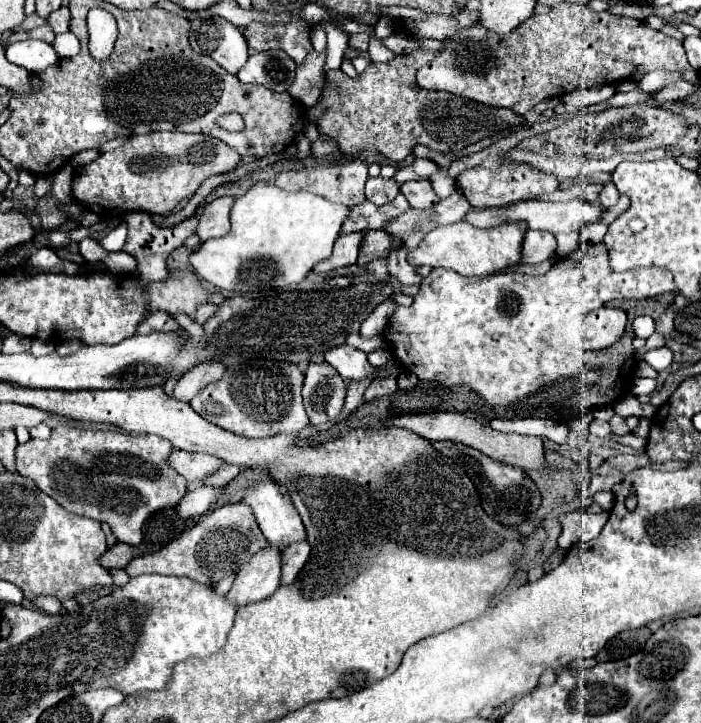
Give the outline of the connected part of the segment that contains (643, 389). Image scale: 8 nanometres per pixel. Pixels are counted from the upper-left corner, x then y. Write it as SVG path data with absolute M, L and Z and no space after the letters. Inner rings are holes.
M637 378L632 386L632 394L635 396L651 395L655 391L655 379L652 378Z

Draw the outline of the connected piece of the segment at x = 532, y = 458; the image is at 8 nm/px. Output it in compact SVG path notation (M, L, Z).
M431 411L431 413L415 413L415 415L395 415L385 421L389 427L401 427L409 429L429 441L459 441L465 445L471 445L485 455L505 463L519 467L523 471L543 471L545 469L545 453L543 453L543 441L537 437L527 437L527 435L515 435L515 433L499 433L489 429L487 425L481 425L479 421L463 415L463 413L443 413L443 411Z

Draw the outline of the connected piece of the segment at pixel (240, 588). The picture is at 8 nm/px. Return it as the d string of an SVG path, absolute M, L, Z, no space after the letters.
M271 545L263 549L259 557L253 557L249 565L245 565L229 589L227 599L237 607L263 601L275 593L281 577L281 549Z

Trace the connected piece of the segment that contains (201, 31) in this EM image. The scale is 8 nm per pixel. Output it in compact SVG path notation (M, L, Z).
M223 17L193 19L189 41L195 53L211 57L231 75L237 75L249 57L243 33Z

